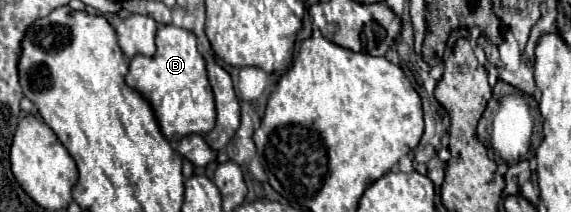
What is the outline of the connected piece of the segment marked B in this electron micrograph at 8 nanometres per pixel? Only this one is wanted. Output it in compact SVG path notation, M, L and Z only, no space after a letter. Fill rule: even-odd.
M162 24L156 32L156 54L136 54L130 60L126 84L136 88L154 108L162 134L176 148L188 134L206 134L216 124L212 88L206 76L206 62L196 48L196 36L174 24Z

